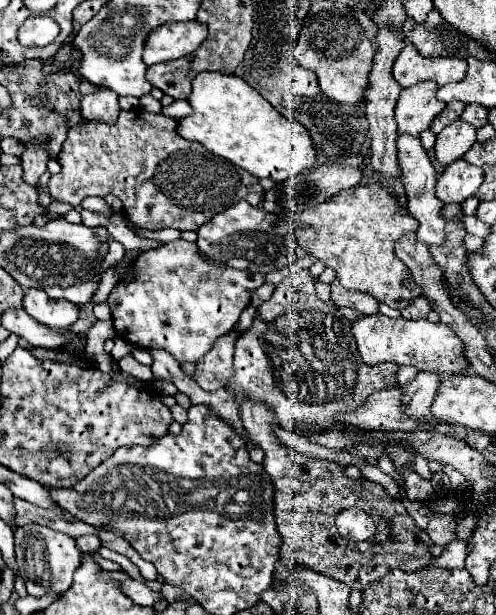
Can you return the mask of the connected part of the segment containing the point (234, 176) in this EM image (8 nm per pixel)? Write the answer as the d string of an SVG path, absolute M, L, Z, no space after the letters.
M143 109L121 111L117 123L75 125L63 143L61 173L51 175L51 197L77 207L85 197L109 193L123 201L127 217L145 229L173 227L197 231L219 211L245 199L253 207L263 203L263 187L249 171L213 155L201 143L185 141L175 133L177 121Z

